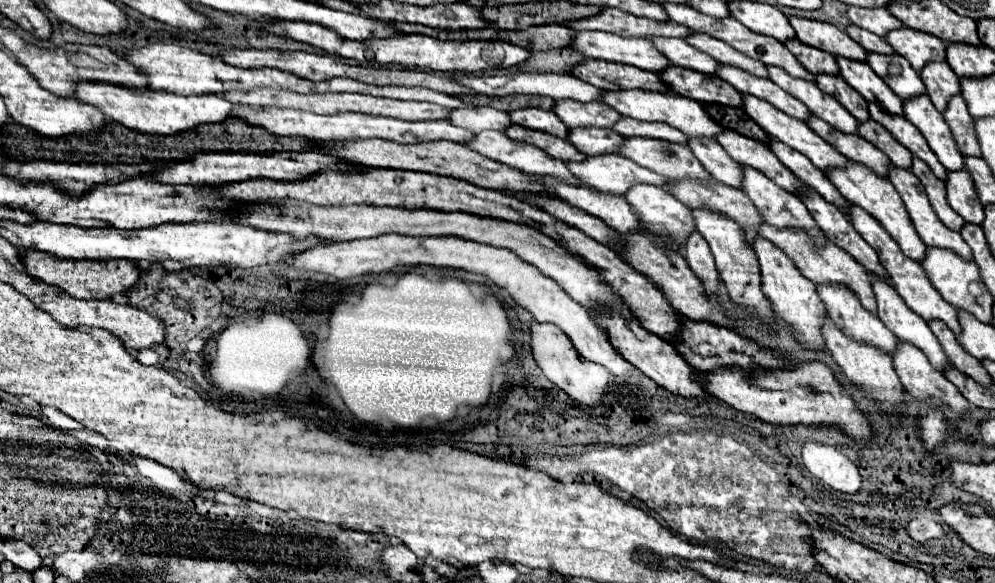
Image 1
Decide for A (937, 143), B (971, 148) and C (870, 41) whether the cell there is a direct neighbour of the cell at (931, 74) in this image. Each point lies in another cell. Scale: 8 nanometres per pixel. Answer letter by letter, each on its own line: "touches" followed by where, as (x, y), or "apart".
A: touches (933, 103)
B: touches (949, 100)
C: apart

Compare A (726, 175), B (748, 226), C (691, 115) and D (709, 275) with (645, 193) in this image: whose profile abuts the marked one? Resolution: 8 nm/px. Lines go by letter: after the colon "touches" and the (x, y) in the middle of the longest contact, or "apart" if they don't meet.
A: apart
B: touches (679, 200)
C: apart
D: touches (687, 238)

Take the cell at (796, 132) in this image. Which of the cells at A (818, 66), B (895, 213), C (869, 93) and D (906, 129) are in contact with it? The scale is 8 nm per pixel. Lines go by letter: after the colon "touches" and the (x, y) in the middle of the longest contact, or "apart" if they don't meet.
A: apart
B: touches (838, 167)
C: apart
D: apart

